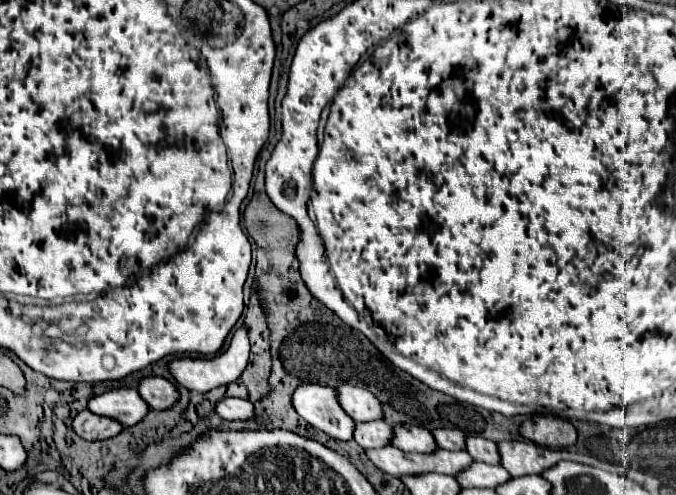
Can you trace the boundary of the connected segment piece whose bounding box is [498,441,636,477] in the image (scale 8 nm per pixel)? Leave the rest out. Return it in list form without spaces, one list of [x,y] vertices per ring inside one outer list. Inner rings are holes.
[[[504,441],[498,443],[500,455],[502,455],[502,467],[512,473],[512,477],[524,477],[524,475],[542,475],[546,469],[560,461],[576,461],[592,467],[602,467],[606,471],[616,471],[628,477],[636,477],[634,469],[624,469],[614,463],[598,461],[596,457],[570,453],[566,449],[544,449],[530,441]]]

